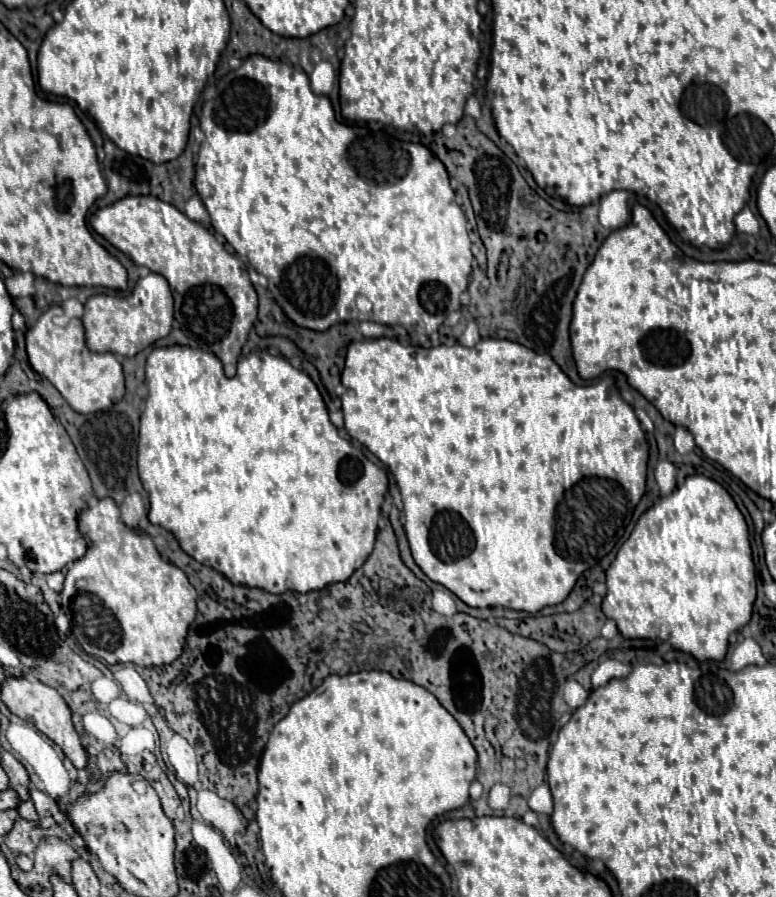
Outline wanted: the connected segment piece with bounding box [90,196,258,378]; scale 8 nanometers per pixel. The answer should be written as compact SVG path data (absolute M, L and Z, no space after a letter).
M126 196L114 202L112 206L100 208L96 214L90 216L90 226L114 248L130 256L136 266L146 266L148 270L168 280L170 290L174 294L174 310L176 310L174 318L178 326L192 342L196 342L200 350L216 354L222 360L224 374L232 378L236 374L238 356L242 352L242 346L246 344L248 332L256 320L256 310L258 310L258 298L248 278L246 264L234 254L230 254L202 224L192 222L174 206L152 196Z

